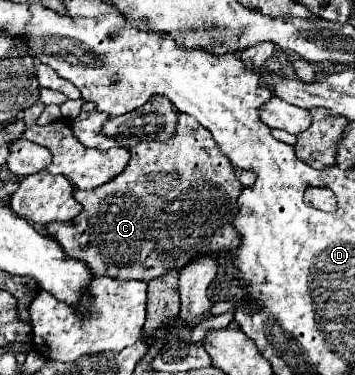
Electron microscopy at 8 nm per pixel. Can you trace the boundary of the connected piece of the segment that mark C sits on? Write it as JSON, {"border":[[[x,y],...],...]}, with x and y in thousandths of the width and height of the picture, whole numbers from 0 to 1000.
{"border":[[[504,301],[499,355],[476,381],[414,376],[363,397],[369,429],[341,467],[256,509],[211,509],[211,531],[234,547],[234,568],[189,600],[132,600],[132,627],[166,653],[194,685],[245,696],[268,739],[301,733],[313,744],[386,744],[425,749],[476,717],[515,717],[532,696],[561,680],[651,675],[673,648],[662,611],[651,605],[656,579],[673,563],[668,525],[685,493],[662,477],[656,440],[628,419],[600,360],[561,333],[555,317]]]}

